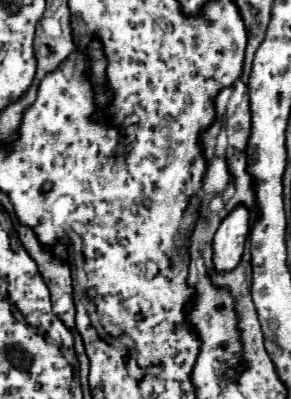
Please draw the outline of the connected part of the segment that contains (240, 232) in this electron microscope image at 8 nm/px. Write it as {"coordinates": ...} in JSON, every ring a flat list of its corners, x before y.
{"coordinates":[[244,206,234,208,222,220,212,242,214,266,218,272,230,272,240,264,248,230,248,210]]}

